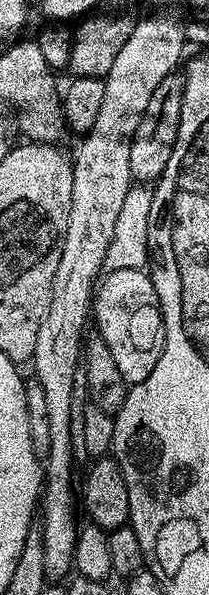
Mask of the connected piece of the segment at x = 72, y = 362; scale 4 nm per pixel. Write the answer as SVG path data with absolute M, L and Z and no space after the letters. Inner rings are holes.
M140 16L133 27L133 35L117 51L117 59L113 59L113 67L109 67L105 83L105 99L101 102L101 112L93 127L82 134L79 150L73 153L73 191L71 206L67 216L65 243L61 247L61 263L57 263L57 275L53 275L53 291L49 295L49 311L45 311L45 319L41 319L41 327L37 331L37 347L33 358L35 365L34 380L45 391L45 411L49 414L49 455L45 459L45 476L41 481L41 532L43 550L45 551L45 571L48 578L63 579L72 572L75 564L75 544L80 526L75 525L75 509L77 513L77 489L71 486L71 472L75 469L75 449L71 446L71 412L75 409L75 377L81 373L81 350L85 340L85 330L89 325L89 314L93 309L93 294L97 282L104 272L105 251L109 251L109 242L113 240L113 227L117 223L117 214L121 211L121 203L125 203L125 195L133 184L129 171L129 143L133 131L137 131L137 123L141 123L141 115L145 115L145 107L149 107L149 98L157 83L165 79L165 75L176 72L180 68L183 57L183 29L171 17Z

